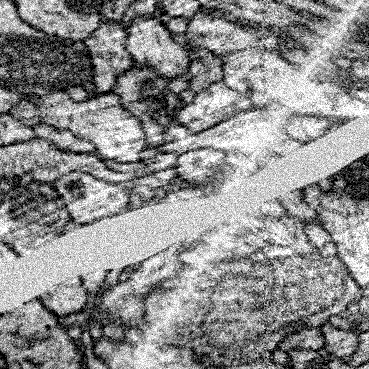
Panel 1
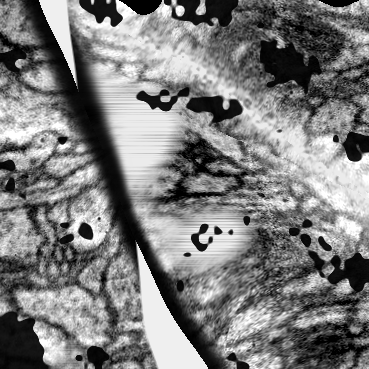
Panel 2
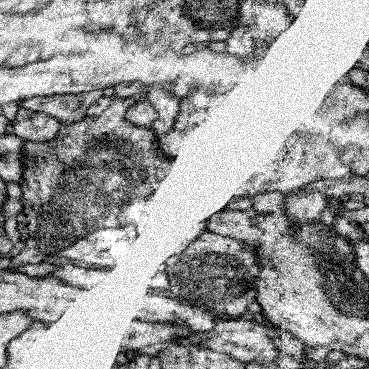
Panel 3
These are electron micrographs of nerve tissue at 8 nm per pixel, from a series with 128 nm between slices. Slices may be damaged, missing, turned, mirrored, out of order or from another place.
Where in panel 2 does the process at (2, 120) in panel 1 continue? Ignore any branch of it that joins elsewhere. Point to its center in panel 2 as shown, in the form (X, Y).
(28, 160)

